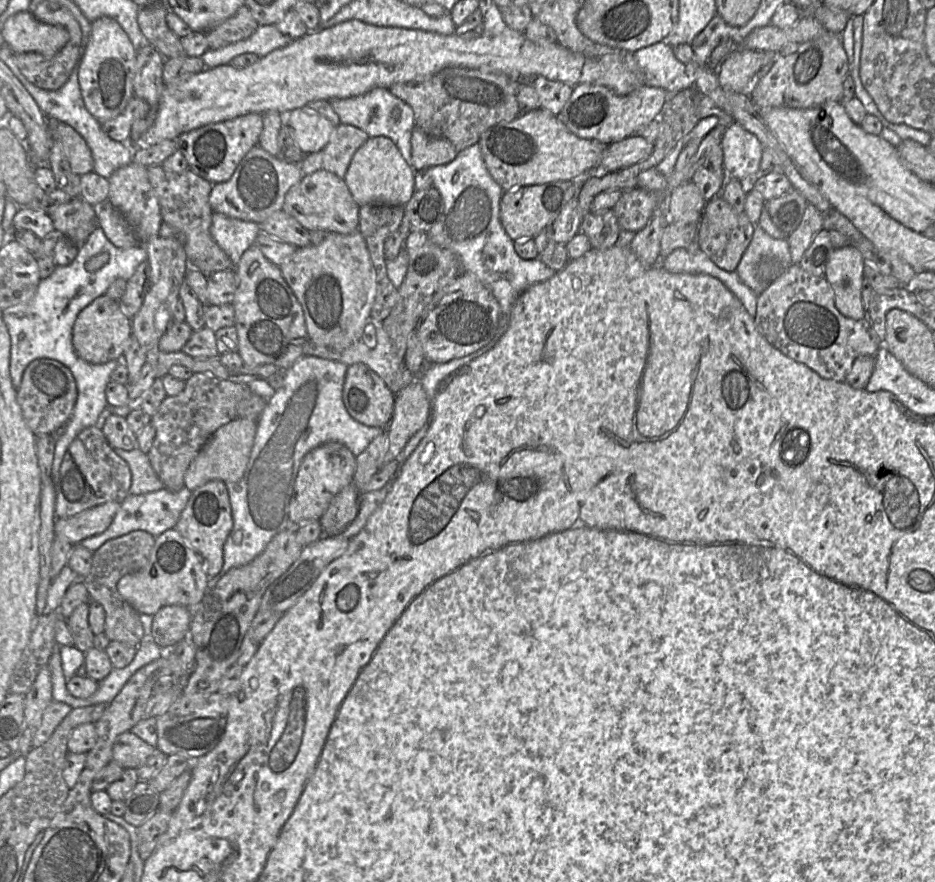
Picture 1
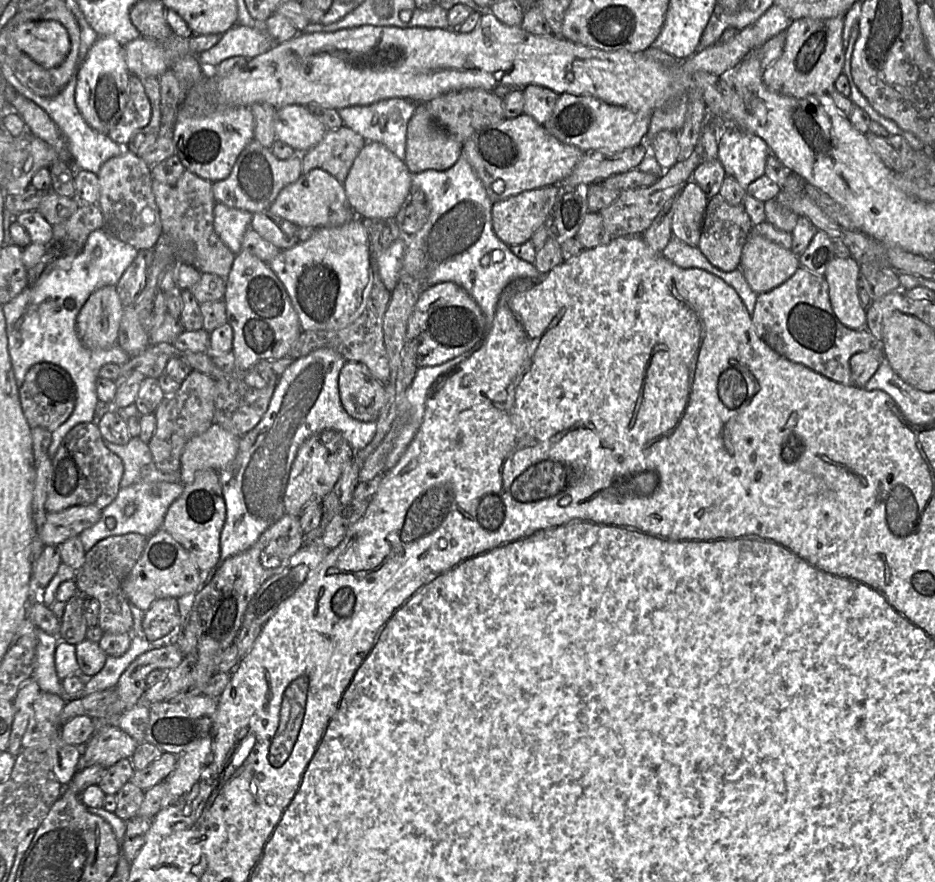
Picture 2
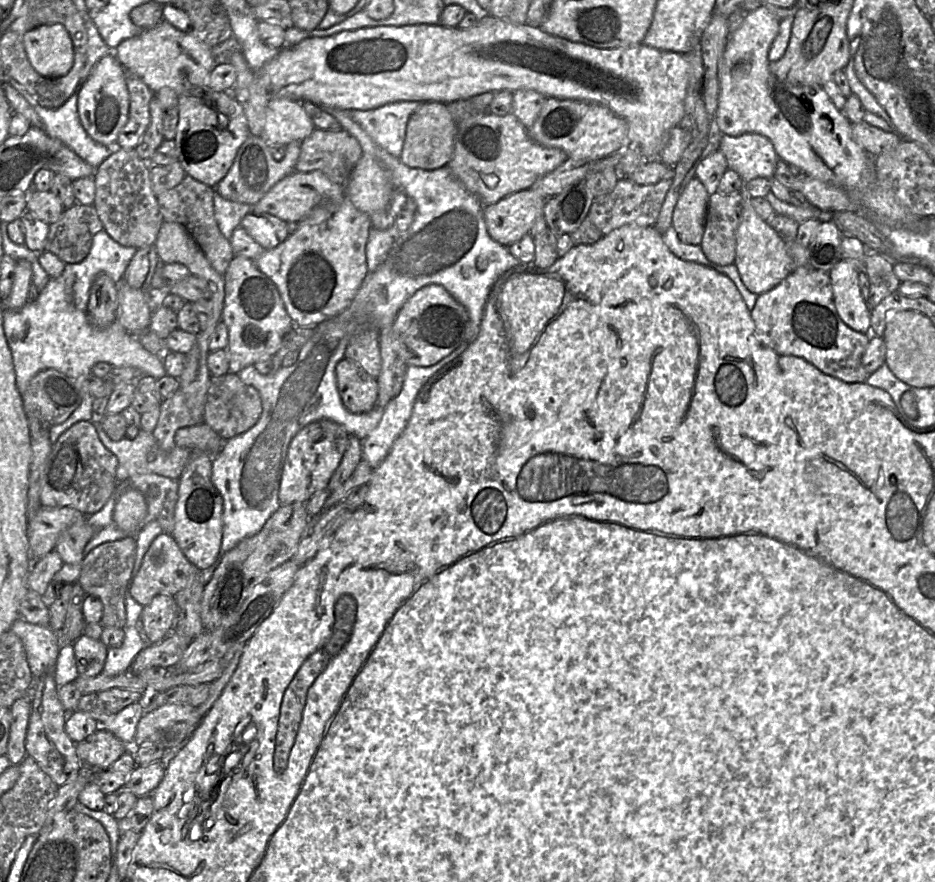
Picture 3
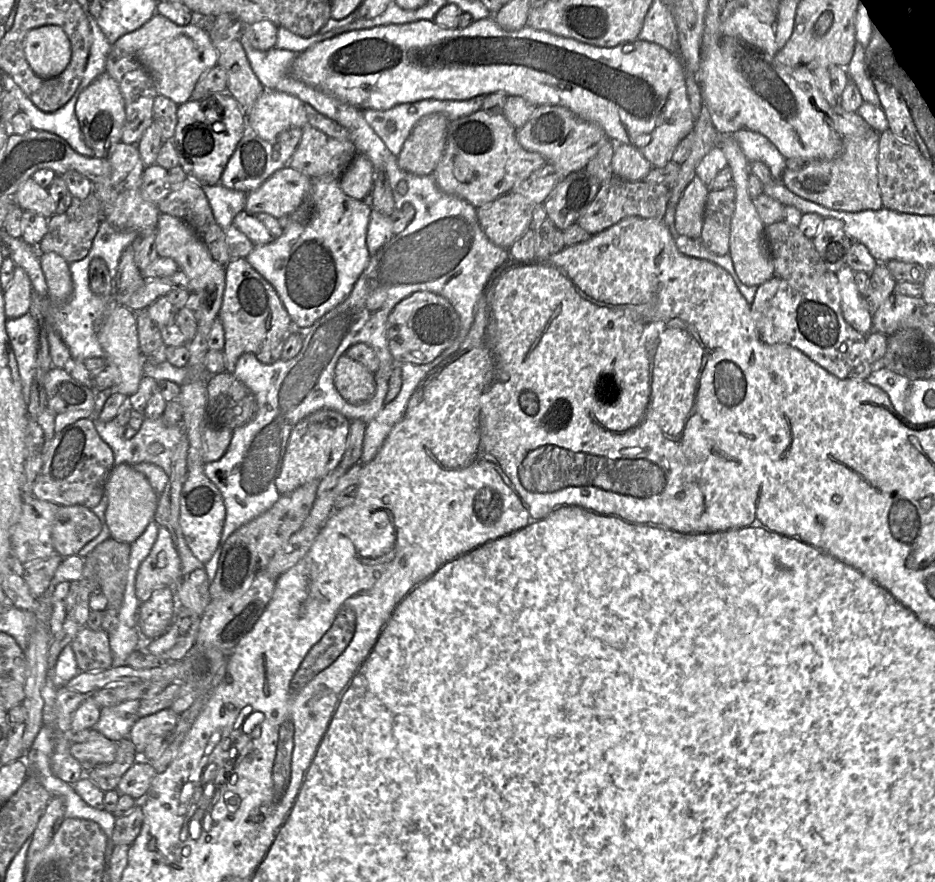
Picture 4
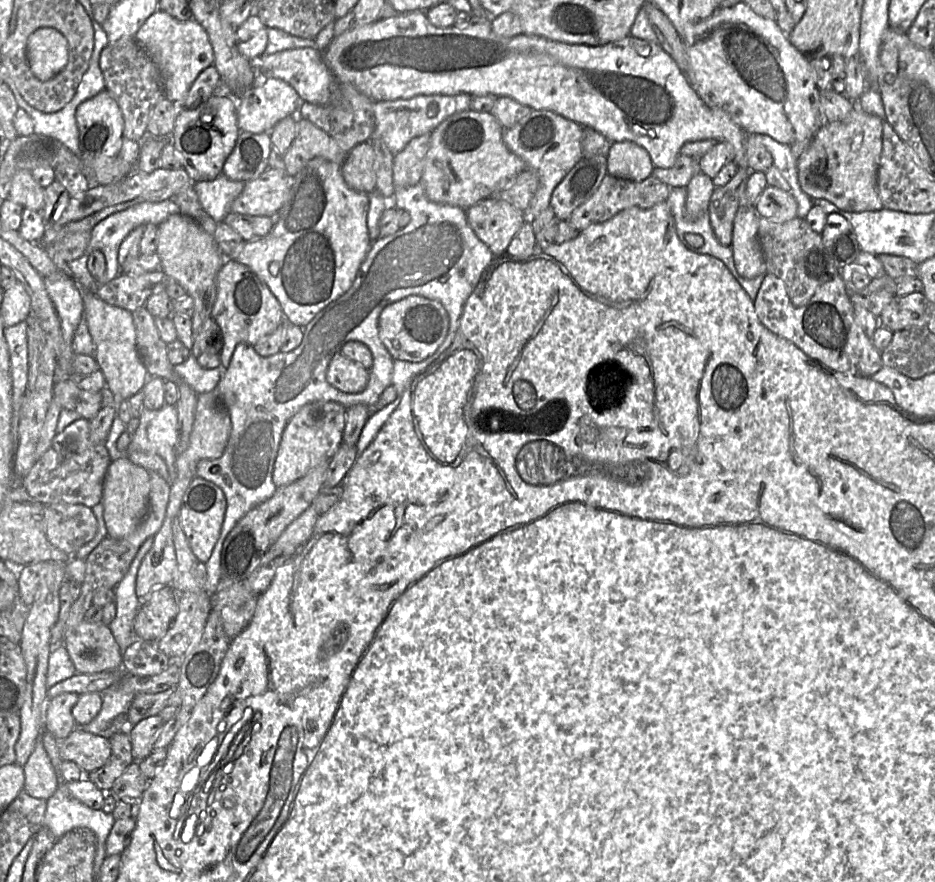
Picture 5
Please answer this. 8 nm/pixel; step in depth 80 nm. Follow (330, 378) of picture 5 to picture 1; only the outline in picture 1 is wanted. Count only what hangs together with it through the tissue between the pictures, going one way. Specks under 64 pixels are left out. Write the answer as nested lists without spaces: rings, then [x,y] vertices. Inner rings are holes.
[[[367,365],[347,367],[343,402],[349,415],[361,424],[386,428],[395,405],[395,395],[381,377]]]

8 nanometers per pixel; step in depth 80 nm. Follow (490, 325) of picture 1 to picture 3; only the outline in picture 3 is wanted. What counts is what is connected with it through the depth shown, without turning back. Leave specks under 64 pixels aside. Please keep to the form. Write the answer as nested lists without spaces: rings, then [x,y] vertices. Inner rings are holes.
[[[431,284],[421,288],[401,307],[392,325],[398,358],[407,366],[436,364],[465,341],[470,320],[466,308],[443,286]]]

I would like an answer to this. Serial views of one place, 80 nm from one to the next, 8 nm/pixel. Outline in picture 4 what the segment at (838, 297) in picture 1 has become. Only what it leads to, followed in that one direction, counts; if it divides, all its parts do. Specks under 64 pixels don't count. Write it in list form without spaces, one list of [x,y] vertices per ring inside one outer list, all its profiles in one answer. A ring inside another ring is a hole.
[[[846,265],[835,274],[839,280],[844,320],[859,333],[868,335],[873,330],[873,315],[858,291],[854,280],[855,272]]]

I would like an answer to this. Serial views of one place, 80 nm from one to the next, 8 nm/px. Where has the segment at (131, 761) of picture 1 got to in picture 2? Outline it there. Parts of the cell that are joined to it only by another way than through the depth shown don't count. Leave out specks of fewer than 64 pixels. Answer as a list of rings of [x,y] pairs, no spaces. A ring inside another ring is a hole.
[[[102,725],[81,748],[82,767],[97,765],[108,769],[123,758],[131,758],[138,745],[116,725]]]

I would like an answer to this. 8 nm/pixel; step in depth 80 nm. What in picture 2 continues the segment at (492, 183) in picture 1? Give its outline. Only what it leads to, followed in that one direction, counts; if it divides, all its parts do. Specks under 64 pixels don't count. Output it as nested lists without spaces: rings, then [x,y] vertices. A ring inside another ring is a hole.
[[[464,156],[447,170],[425,170],[412,174],[412,186],[418,186],[430,207],[430,215],[425,225],[414,235],[410,235],[402,265],[402,274],[411,275],[434,285],[453,282],[463,288],[484,313],[488,329],[491,325],[496,305],[505,287],[518,278],[533,278],[540,275],[534,263],[516,256],[508,245],[502,242],[493,230],[492,205],[481,180]],[[494,250],[504,253],[501,261],[491,262],[483,267],[480,260],[485,255],[491,257]]]

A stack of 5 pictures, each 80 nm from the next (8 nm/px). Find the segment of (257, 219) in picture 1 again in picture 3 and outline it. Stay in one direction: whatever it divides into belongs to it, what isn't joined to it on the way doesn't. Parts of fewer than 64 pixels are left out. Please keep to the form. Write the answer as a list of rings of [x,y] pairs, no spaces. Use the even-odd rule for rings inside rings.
[[[252,136],[240,146],[226,176],[218,183],[215,190],[223,198],[253,206],[280,180],[296,170],[300,155],[301,142],[294,141],[286,145],[286,152],[280,161],[273,158],[269,144],[263,137]]]

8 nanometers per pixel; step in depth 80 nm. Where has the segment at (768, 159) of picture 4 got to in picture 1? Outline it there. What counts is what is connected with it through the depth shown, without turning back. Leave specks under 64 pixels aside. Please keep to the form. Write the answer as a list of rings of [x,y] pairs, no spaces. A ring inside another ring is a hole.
[[[733,122],[726,127],[721,145],[729,177],[748,183],[760,174],[763,146],[754,134]]]

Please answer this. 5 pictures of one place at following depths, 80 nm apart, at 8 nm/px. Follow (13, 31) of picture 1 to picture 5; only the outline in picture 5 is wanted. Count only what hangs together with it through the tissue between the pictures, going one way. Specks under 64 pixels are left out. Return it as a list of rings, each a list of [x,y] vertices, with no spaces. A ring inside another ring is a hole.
[[[39,28],[29,36],[26,54],[32,73],[39,80],[47,81],[66,66],[68,41],[54,28]]]

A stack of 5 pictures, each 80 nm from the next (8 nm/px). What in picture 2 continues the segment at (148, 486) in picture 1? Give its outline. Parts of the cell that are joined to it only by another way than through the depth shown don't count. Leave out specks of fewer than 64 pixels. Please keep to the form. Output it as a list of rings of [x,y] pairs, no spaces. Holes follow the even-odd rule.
[[[131,438],[125,445],[117,445],[104,439],[104,444],[122,460],[124,470],[121,488],[137,483],[175,483],[181,480],[180,472],[164,473],[157,469],[148,444],[139,438]]]

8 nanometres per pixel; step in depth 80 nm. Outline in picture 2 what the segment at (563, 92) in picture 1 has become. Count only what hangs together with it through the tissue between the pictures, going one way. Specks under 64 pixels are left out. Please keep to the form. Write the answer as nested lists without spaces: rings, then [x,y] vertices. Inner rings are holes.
[[[527,85],[523,89],[523,114],[531,116],[539,124],[544,124],[551,116],[559,94],[555,91],[539,86]]]

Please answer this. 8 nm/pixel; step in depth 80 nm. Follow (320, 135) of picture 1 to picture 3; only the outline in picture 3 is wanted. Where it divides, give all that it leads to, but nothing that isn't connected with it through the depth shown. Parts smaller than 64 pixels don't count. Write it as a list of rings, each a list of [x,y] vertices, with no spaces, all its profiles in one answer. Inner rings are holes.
[[[270,98],[262,137],[268,144],[302,142],[315,129],[302,102],[289,98]]]

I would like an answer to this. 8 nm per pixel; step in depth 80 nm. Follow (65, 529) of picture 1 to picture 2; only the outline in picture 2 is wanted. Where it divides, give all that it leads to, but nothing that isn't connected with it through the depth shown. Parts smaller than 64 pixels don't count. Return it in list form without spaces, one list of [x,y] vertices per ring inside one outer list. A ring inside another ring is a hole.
[[[86,505],[47,513],[39,537],[44,546],[59,545],[96,524],[101,518],[101,512],[102,510],[94,505]]]

